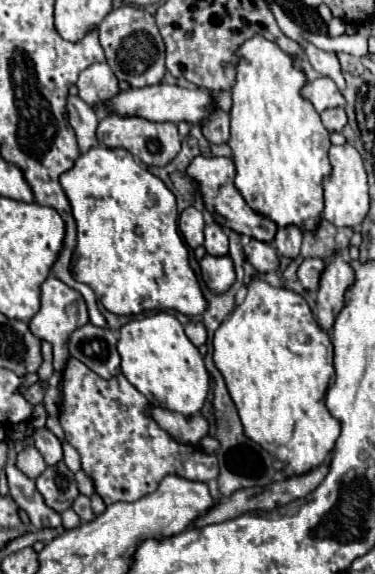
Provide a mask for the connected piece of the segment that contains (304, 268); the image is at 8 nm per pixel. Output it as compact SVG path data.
M305 258L297 268L297 280L305 290L315 294L319 288L319 276L323 268L325 268L325 262L321 258Z

